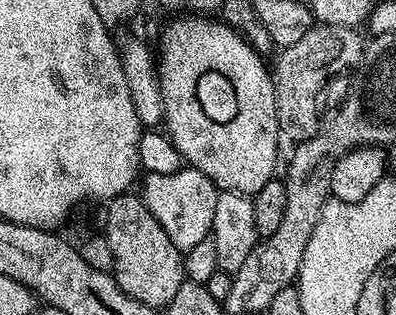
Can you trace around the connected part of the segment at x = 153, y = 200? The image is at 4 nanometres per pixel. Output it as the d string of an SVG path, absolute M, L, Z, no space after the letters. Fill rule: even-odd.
M183 167L172 175L146 173L141 181L141 201L156 219L156 223L160 223L164 235L168 235L168 239L179 251L191 249L196 243L209 238L219 190L214 188L213 183L203 173Z

